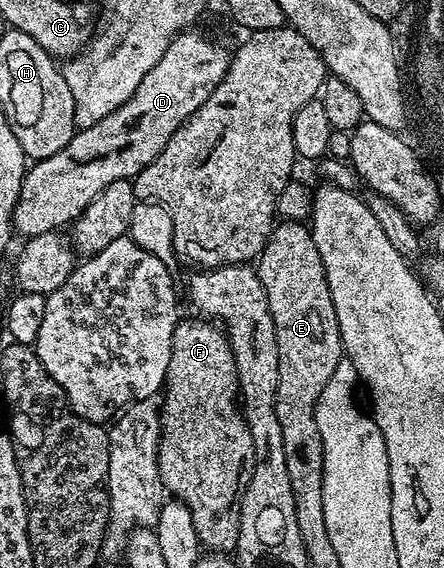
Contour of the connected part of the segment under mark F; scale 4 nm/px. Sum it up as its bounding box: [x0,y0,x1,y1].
[157,316,255,552]

